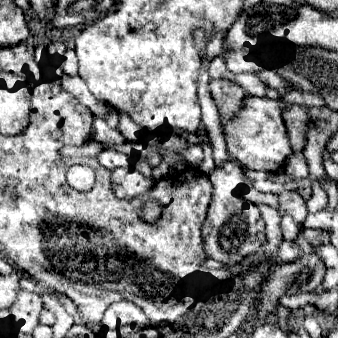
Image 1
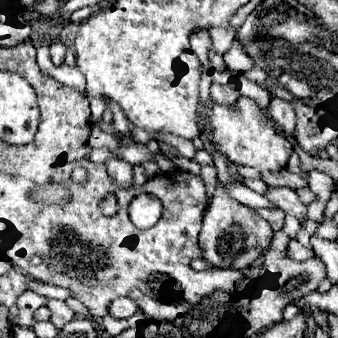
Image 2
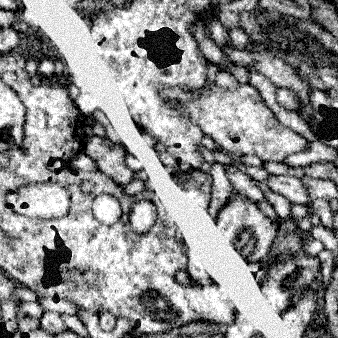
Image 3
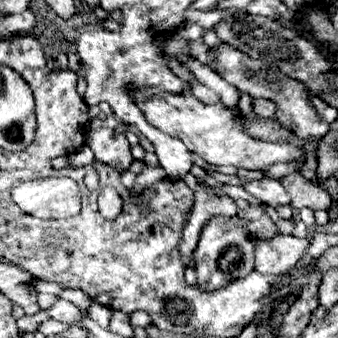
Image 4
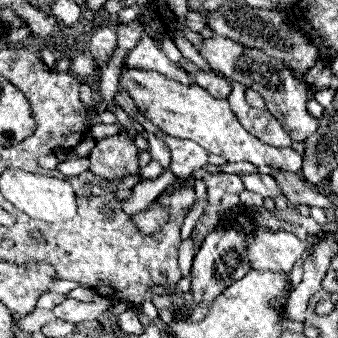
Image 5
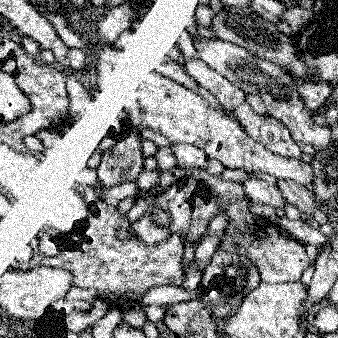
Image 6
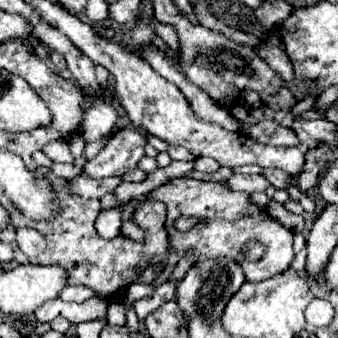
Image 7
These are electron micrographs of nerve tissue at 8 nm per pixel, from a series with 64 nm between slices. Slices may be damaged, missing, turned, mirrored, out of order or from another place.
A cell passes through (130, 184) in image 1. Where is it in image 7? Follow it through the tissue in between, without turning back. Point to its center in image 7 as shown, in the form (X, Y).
(126, 148)

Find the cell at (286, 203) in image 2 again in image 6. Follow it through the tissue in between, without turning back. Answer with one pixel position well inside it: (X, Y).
(258, 191)

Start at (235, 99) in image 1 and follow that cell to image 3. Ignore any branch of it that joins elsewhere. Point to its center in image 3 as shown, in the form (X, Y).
(224, 79)

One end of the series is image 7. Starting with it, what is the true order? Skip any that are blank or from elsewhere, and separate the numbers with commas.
7, 6, 5, 4, 3, 2, 1

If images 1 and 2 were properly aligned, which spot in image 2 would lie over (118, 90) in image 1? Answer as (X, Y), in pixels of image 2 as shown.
(117, 83)

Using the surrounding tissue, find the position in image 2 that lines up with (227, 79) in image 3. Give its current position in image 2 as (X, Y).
(220, 91)

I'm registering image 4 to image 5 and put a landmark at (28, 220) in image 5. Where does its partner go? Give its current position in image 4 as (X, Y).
(33, 224)

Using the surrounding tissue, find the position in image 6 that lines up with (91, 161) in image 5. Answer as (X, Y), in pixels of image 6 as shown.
(101, 167)

